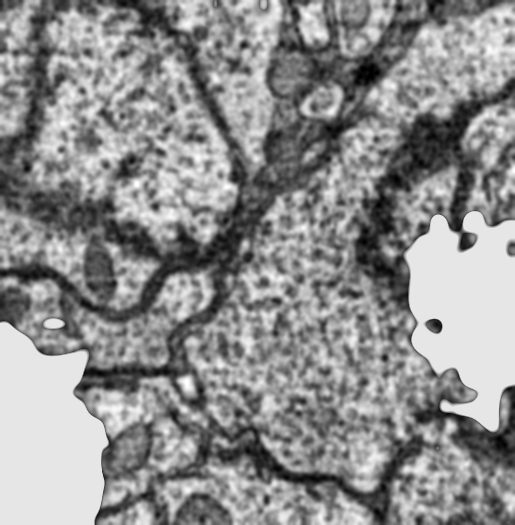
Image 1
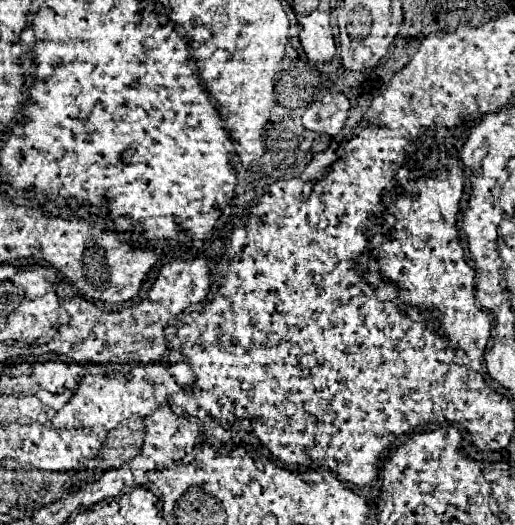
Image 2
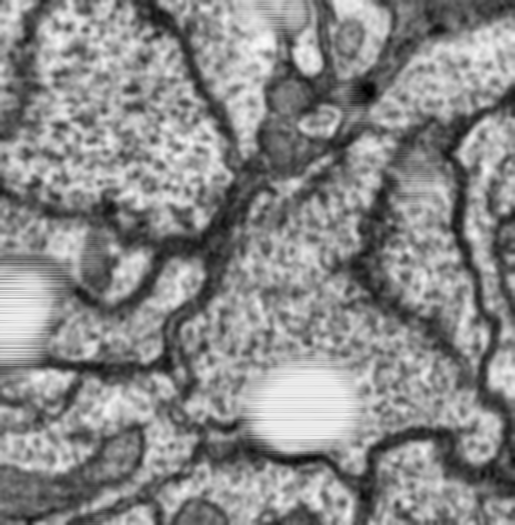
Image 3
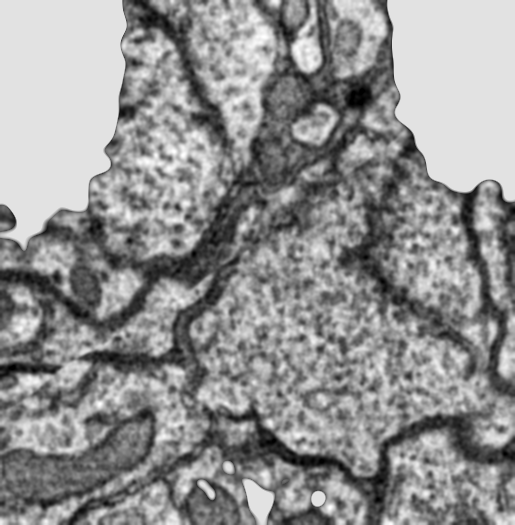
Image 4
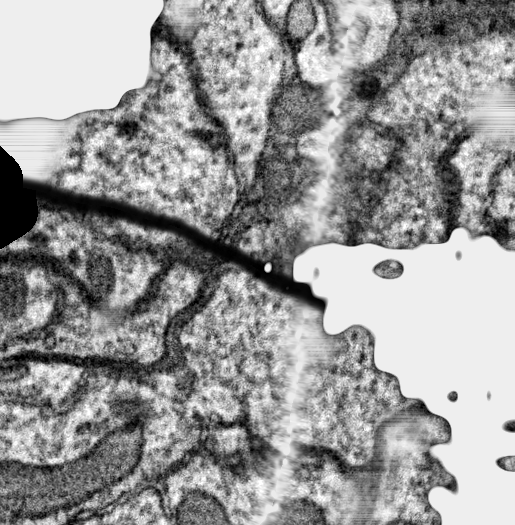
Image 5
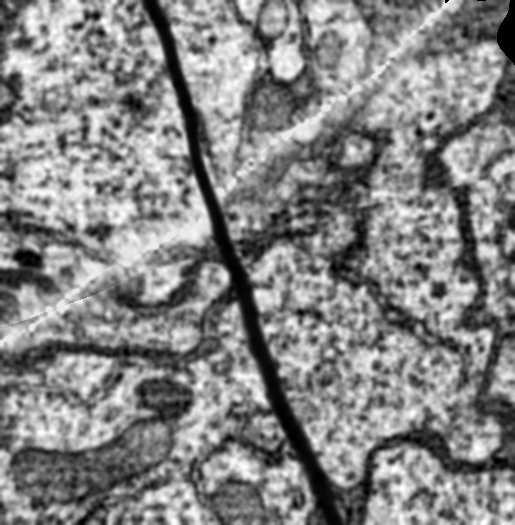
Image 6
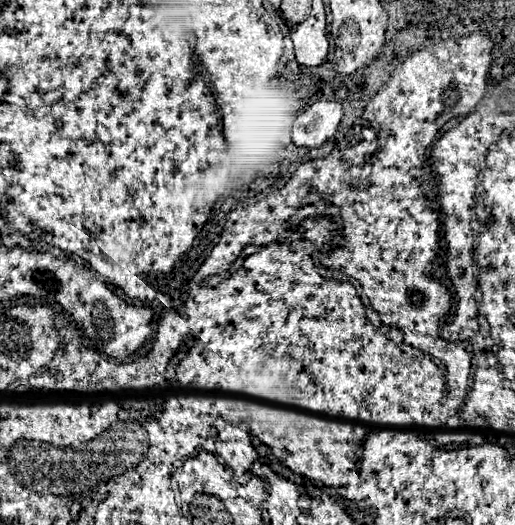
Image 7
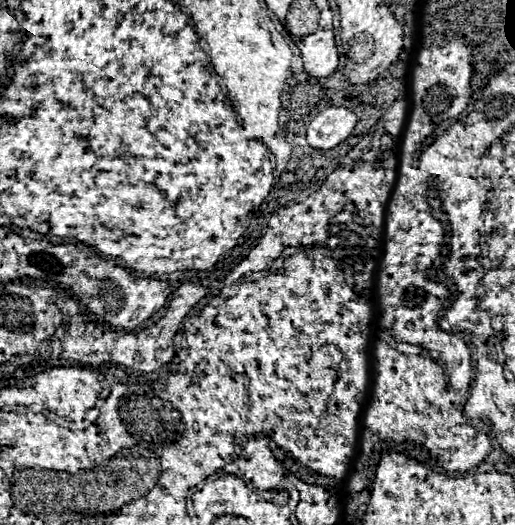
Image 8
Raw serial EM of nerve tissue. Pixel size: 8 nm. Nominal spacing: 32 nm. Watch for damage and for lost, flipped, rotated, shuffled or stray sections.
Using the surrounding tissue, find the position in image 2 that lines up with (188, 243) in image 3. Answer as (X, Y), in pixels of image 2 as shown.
(188, 253)

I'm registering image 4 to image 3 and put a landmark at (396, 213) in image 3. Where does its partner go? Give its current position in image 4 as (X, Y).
(407, 204)

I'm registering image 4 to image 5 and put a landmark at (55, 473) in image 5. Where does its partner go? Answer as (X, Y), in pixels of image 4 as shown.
(66, 462)

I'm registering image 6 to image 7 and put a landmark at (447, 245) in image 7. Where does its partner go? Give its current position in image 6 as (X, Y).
(470, 239)

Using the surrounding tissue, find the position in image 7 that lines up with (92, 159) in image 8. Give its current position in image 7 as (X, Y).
(66, 145)

